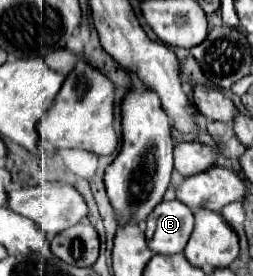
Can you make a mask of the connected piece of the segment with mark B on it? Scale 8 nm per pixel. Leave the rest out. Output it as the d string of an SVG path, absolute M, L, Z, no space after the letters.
M163 200L155 206L147 220L147 244L155 254L183 252L195 218L189 206L179 200Z

